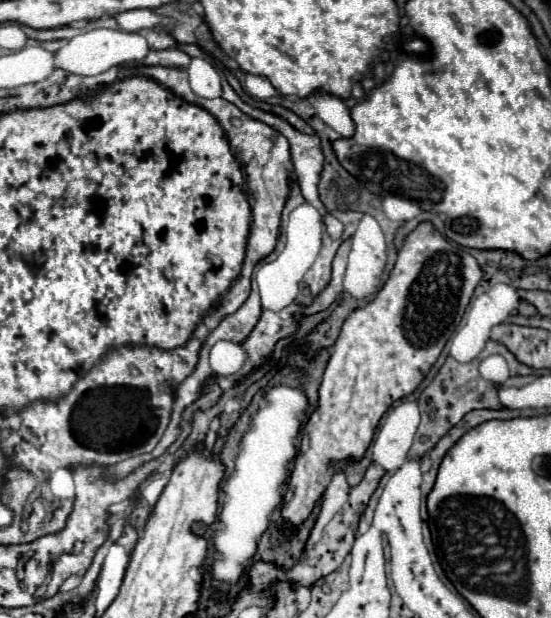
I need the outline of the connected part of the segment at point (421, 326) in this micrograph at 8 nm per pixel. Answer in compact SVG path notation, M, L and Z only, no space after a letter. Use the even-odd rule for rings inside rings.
M421 223L405 239L403 247L399 249L397 263L377 297L365 307L355 309L347 317L333 345L333 353L319 387L319 405L301 429L299 455L295 457L295 465L287 483L287 493L281 503L281 519L289 535L295 535L295 527L303 525L309 519L315 503L323 497L333 475L339 471L341 461L361 461L373 441L375 429L385 411L395 401L411 395L425 379L433 363L439 359L447 339L451 337L451 331L459 325L481 277L483 271L479 269L477 261L463 247L439 235L431 223Z

